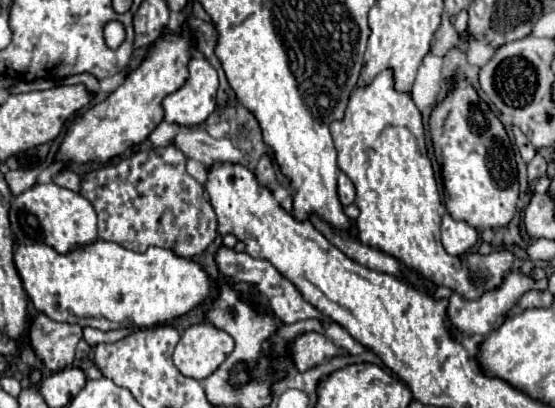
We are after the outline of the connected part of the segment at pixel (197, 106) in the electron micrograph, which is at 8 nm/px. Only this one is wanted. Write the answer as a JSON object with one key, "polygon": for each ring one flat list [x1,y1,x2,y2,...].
{"polygon":[[192,57,188,61,188,71,190,71,190,75,188,75,186,83,178,91,166,95,162,101,164,119,168,123,178,123,182,127,194,127,194,125,200,125,208,119,208,115,216,107,216,89,218,89,216,69,204,57]]}

